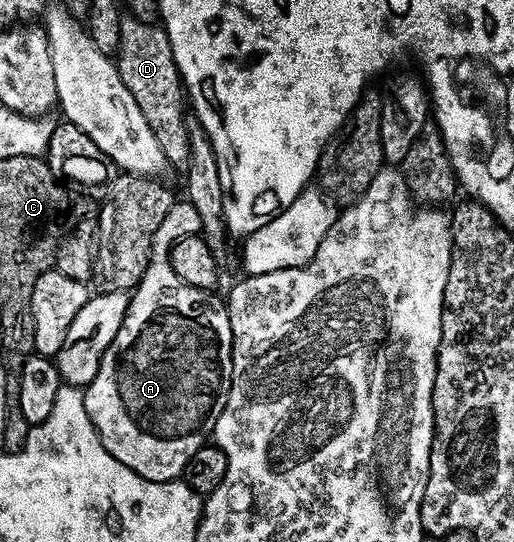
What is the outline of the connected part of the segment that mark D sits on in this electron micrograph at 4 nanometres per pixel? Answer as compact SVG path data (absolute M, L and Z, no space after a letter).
M133 17L123 18L116 62L124 85L128 85L128 93L136 97L136 105L140 105L144 121L148 121L148 129L152 129L156 141L160 141L167 164L173 165L178 159L178 139L186 141L189 137L186 129L188 113L182 109L184 88L165 27Z

